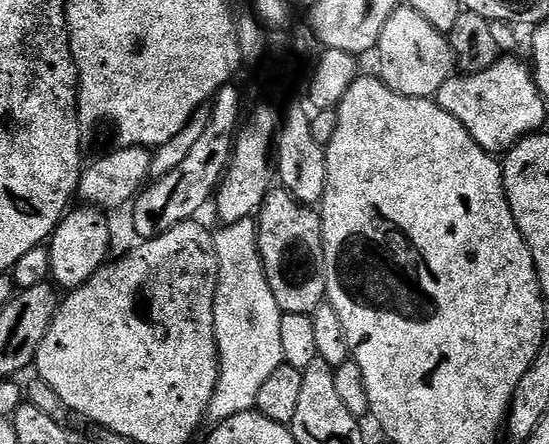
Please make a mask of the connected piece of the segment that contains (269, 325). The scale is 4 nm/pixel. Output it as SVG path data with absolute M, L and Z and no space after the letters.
M254 217L236 222L228 222L222 227L223 231L215 234L215 255L219 265L219 283L215 293L215 339L219 353L219 379L213 392L210 417L216 423L223 422L229 416L255 409L257 395L261 387L279 366L284 365L281 352L281 316L283 309L273 297L273 288L269 288L269 280L265 276L265 268L259 251L259 228Z

